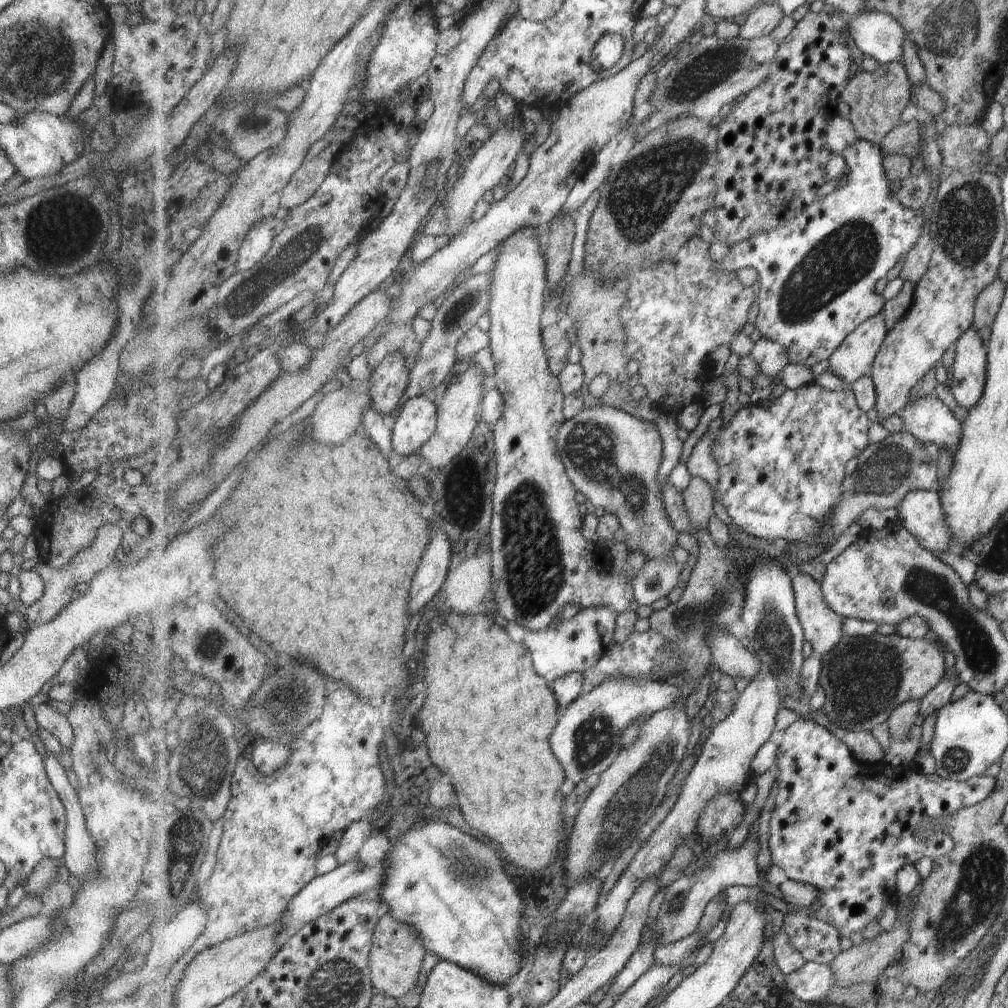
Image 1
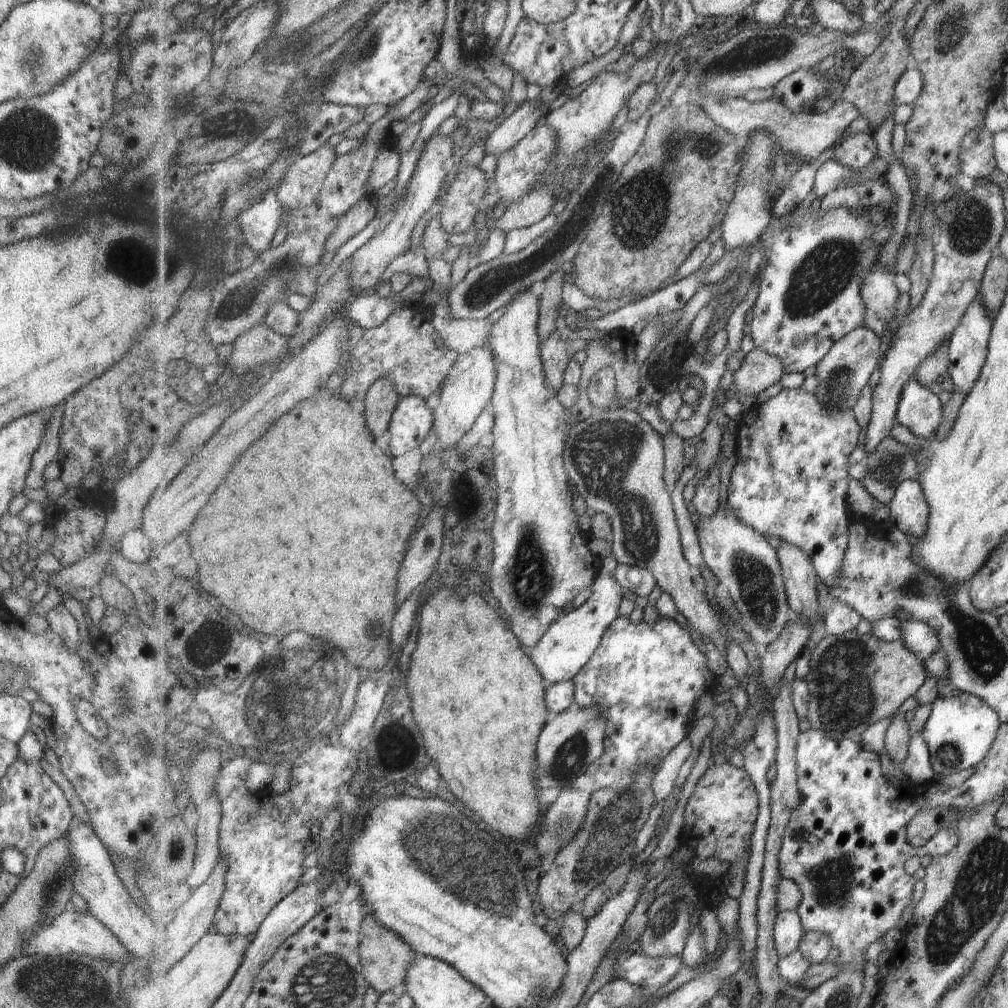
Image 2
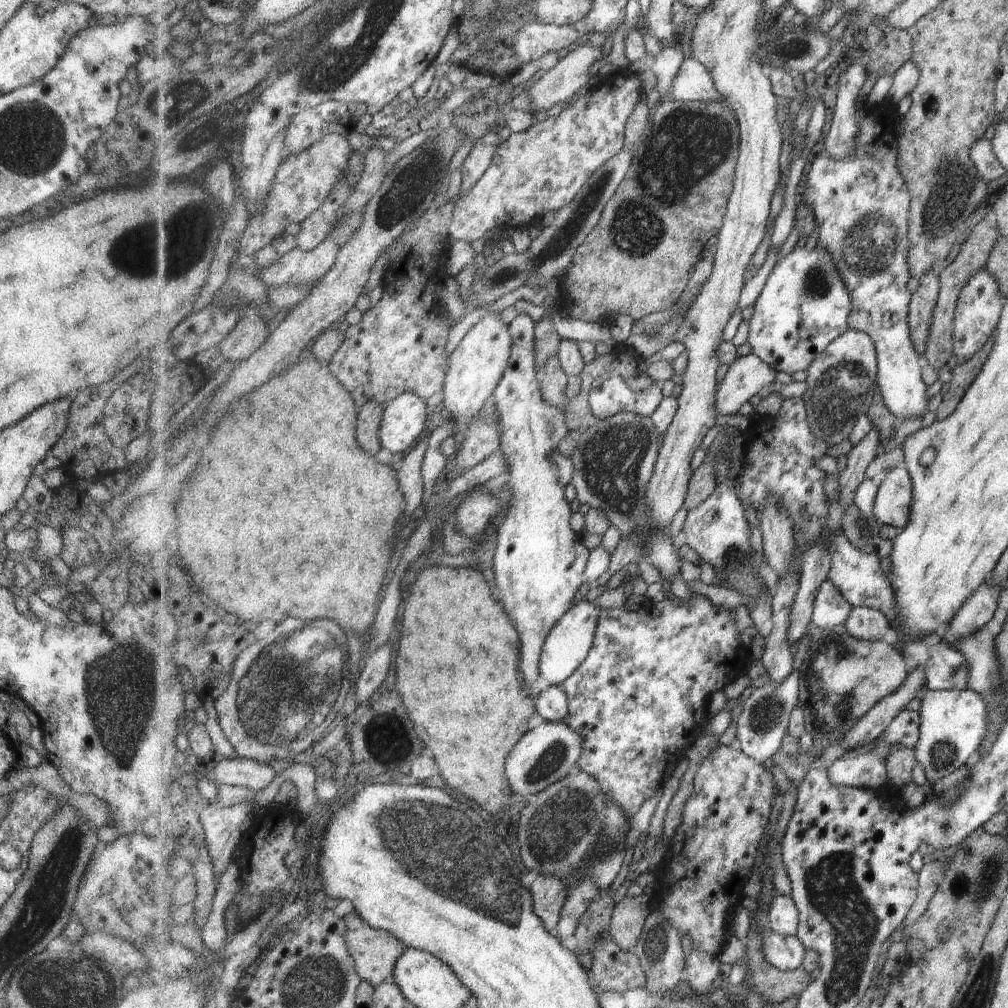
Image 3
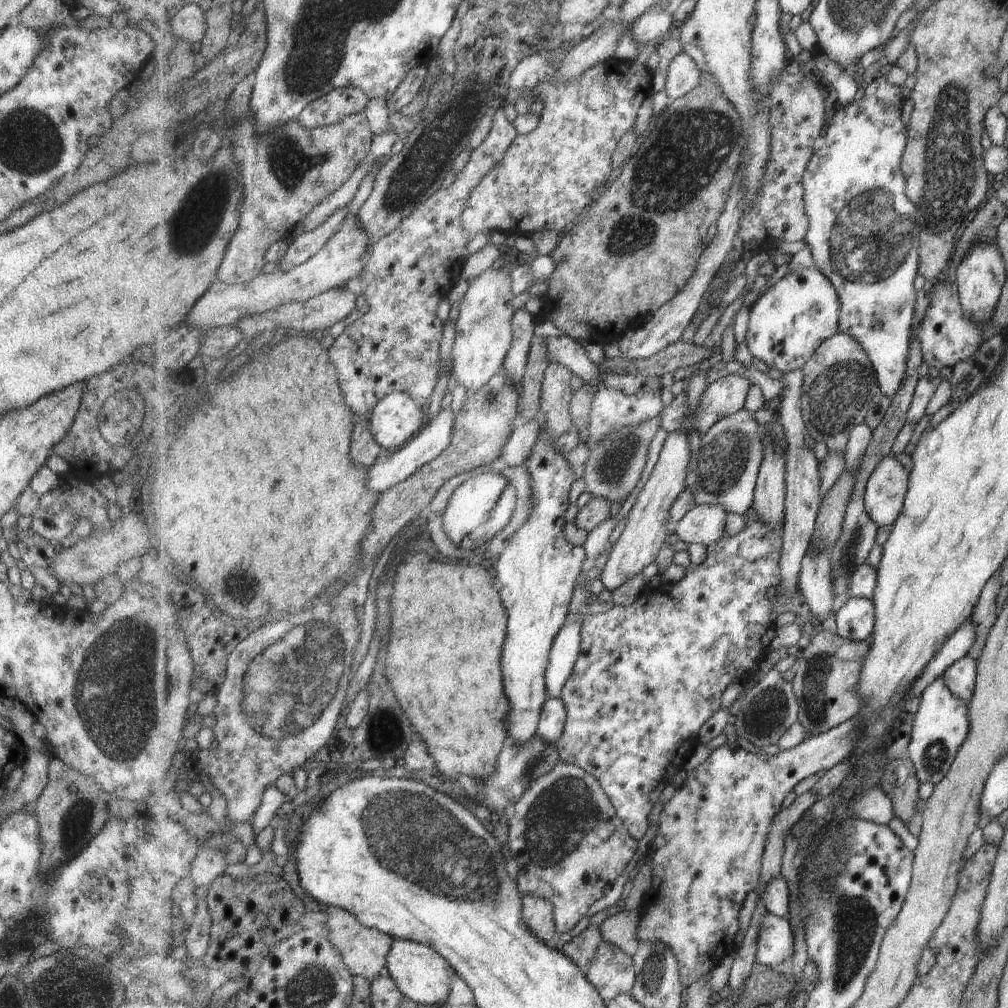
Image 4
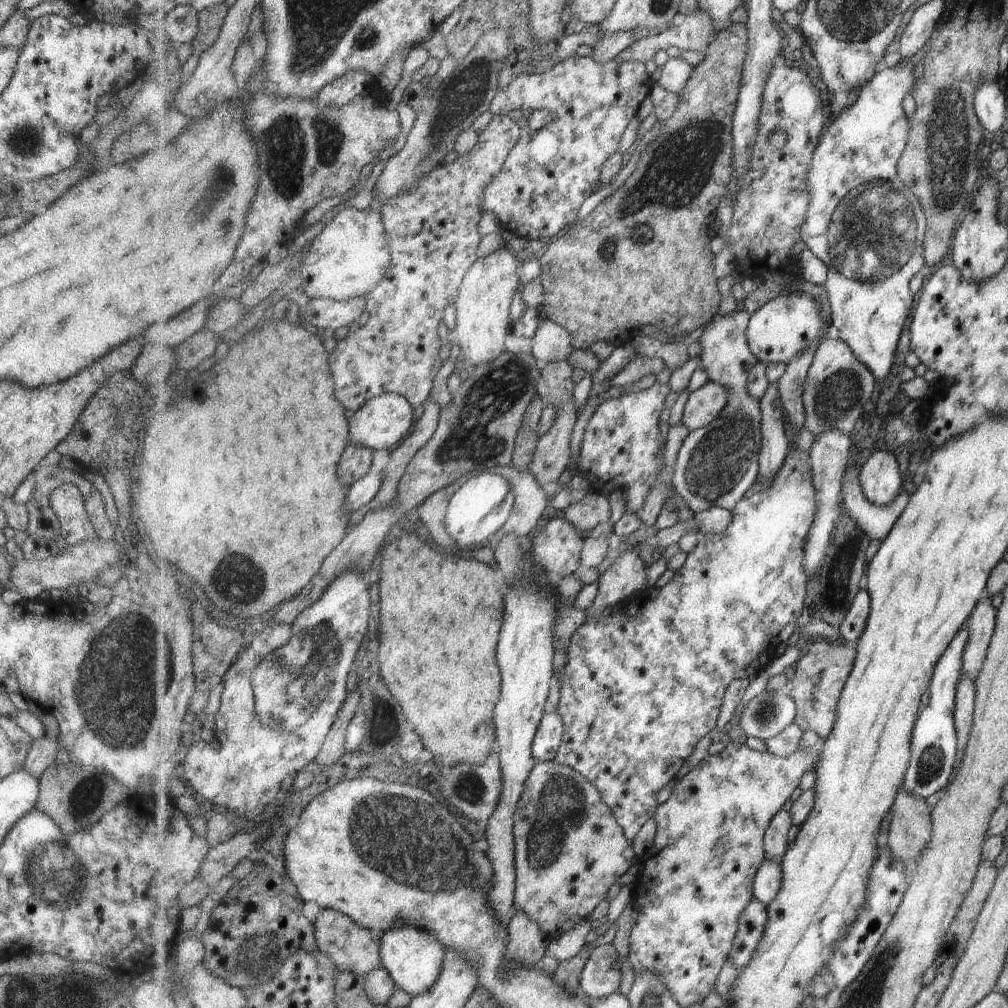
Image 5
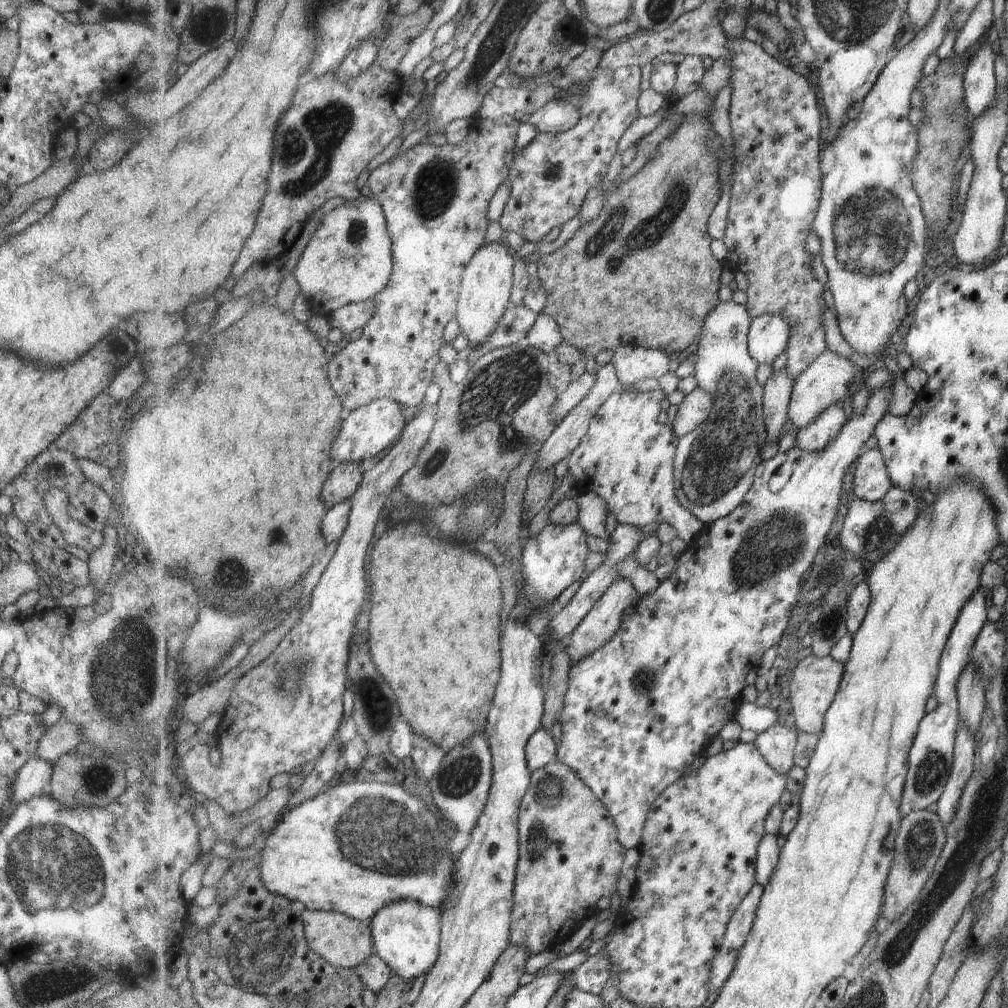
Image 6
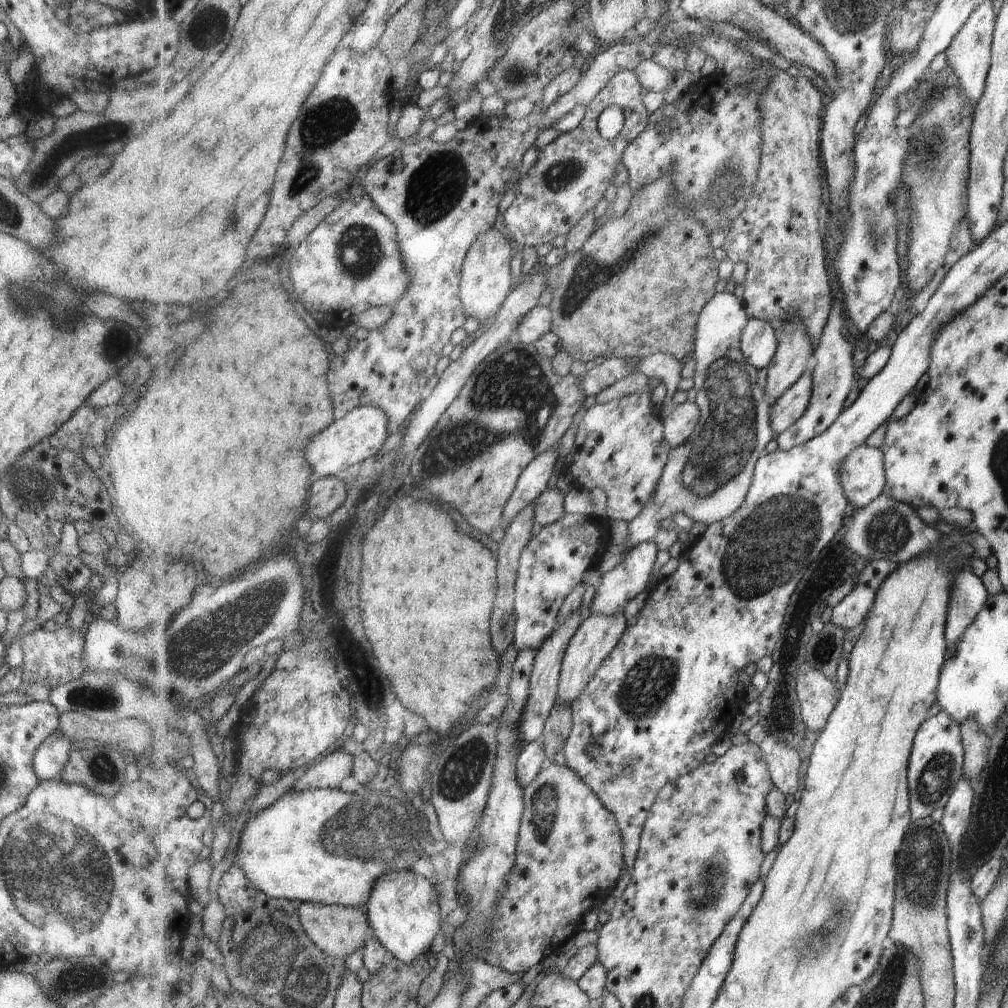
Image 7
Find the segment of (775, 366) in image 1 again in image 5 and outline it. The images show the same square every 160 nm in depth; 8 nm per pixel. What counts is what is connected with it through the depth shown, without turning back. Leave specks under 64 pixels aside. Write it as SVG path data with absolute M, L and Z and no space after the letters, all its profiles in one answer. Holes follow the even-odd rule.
M713 381L706 382L699 390L692 392L685 405L682 424L694 431L718 418L729 398L727 386Z

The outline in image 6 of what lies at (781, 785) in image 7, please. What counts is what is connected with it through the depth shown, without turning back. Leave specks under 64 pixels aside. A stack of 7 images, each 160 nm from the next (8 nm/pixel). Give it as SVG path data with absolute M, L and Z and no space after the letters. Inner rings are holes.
M781 723L773 725L764 733L759 733L754 742L769 766L786 775L793 770L797 733Z

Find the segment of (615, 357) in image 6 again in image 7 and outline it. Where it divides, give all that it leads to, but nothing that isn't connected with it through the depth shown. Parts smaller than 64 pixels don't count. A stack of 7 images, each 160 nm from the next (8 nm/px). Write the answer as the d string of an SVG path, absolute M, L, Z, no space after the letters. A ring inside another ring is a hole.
M665 353L641 358L636 365L636 372L642 372L648 378L659 378L667 384L669 392L677 392L679 380L684 376L684 361L677 360L674 356Z

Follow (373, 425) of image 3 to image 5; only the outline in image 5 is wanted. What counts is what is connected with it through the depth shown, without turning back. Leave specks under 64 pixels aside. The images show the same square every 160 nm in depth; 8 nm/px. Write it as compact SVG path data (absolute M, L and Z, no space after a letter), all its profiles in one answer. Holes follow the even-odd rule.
M351 445L347 448L347 452L343 454L343 462L339 464L339 478L345 482L345 485L351 488L356 482L365 478L371 470L371 462L373 462L372 448Z

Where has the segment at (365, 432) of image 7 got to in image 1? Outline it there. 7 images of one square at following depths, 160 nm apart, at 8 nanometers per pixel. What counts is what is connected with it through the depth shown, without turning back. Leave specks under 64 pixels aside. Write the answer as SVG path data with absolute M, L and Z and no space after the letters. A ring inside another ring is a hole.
M423 395L420 397L413 397L407 400L400 408L397 415L394 414L392 419L393 431L393 453L401 456L401 459L419 453L426 442L435 434L438 429L439 413L437 407L438 401L429 401Z

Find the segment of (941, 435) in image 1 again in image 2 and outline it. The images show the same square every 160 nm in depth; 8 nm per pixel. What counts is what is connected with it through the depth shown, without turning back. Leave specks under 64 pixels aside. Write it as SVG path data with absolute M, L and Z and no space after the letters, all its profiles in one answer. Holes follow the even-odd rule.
M913 375L903 387L902 397L898 404L897 424L912 430L917 439L931 438L931 434L941 424L943 406L939 398L928 387L923 386Z

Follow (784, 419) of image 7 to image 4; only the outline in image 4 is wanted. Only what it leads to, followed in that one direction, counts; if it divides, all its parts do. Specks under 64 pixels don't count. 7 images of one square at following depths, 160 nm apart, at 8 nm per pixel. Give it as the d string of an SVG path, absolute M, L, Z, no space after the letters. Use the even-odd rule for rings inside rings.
M839 332L826 340L803 368L805 374L802 398L802 413L806 427L815 442L824 442L830 451L845 454L850 434L854 428L865 423L869 406L875 406L875 394L882 392L878 374L866 350L859 341L850 334Z

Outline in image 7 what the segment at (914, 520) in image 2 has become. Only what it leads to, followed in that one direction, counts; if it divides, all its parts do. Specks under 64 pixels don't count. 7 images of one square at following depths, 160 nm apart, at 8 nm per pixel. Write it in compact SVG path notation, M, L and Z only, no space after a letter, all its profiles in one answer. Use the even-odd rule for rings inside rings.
M861 445L842 464L841 482L848 500L856 509L869 506L886 489L883 449Z

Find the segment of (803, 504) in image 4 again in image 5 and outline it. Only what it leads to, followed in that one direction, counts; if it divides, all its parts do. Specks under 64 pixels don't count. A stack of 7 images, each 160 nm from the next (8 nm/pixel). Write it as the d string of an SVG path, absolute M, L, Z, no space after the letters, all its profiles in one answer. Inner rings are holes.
M820 343L809 344L786 365L783 376L777 381L782 403L793 429L802 429L806 423L804 384Z

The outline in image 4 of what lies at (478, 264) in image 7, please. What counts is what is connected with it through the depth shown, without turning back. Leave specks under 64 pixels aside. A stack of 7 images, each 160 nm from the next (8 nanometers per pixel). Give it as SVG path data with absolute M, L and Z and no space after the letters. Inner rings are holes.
M491 266L478 277L469 280L468 289L459 302L456 341L453 351L452 382L476 393L483 385L505 368L505 362L514 341L513 298L509 267Z

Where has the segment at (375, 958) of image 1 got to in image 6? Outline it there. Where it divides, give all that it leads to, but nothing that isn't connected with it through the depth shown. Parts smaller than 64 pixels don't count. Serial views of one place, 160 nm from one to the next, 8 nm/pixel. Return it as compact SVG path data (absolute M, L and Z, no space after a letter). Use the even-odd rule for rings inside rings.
M307 908L302 911L301 917L306 927L310 948L317 951L332 965L356 968L376 950L370 922L353 918L339 911L312 911Z

